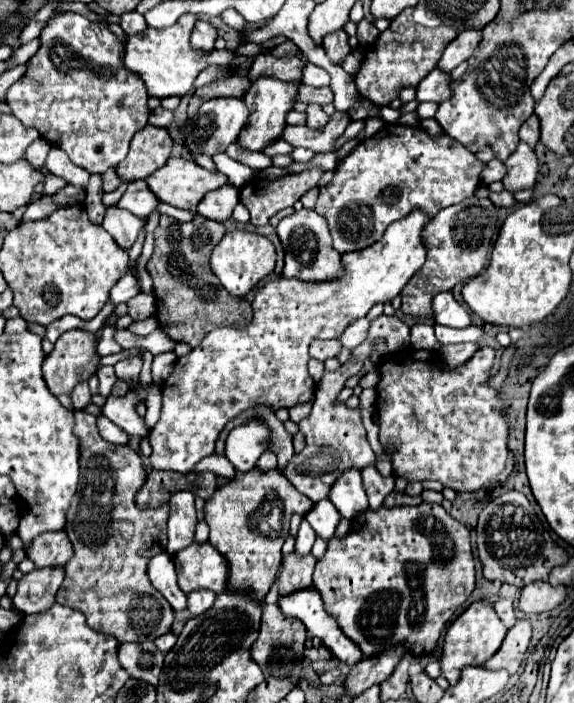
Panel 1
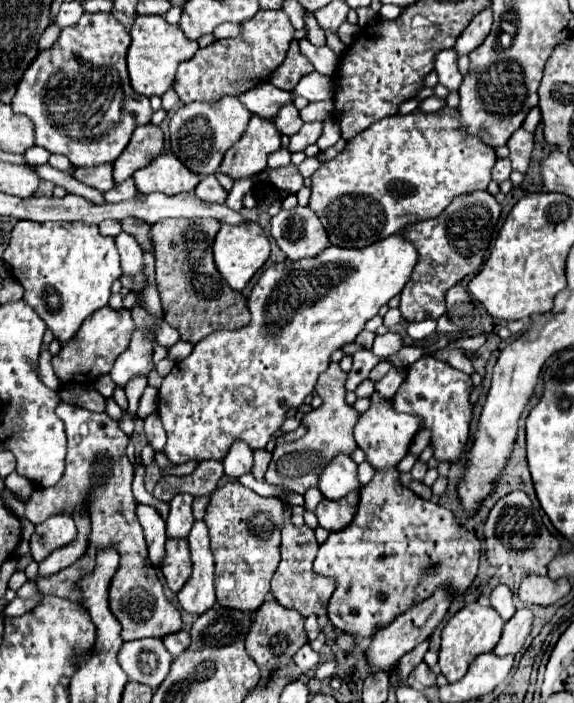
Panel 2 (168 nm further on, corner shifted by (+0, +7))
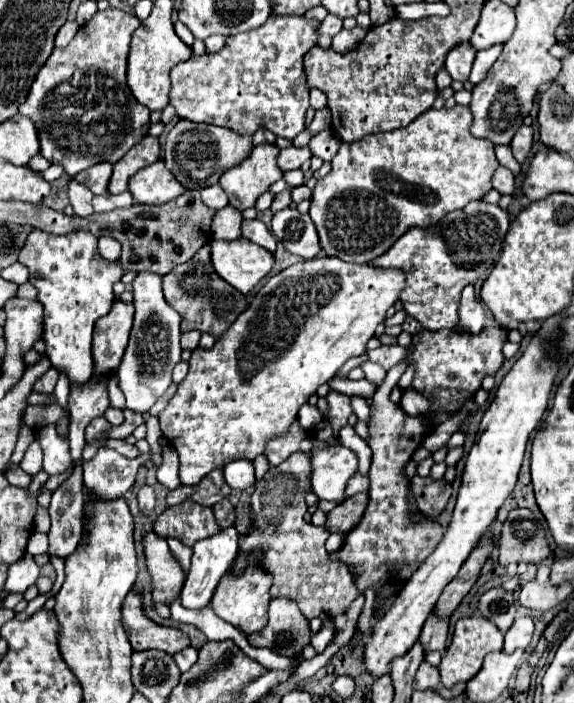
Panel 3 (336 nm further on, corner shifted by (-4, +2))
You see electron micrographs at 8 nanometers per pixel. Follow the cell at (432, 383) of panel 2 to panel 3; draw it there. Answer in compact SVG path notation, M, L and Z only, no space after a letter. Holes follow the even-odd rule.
M408 387L402 395L400 407L408 415L422 415L426 409L430 409L430 397L422 397L422 393L414 393L414 387Z

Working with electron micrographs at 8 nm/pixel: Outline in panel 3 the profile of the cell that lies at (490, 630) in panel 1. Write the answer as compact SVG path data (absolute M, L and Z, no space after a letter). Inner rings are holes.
M472 615L472 617L462 617L456 621L456 627L454 627L454 635L452 635L452 643L450 647L446 649L444 657L442 657L442 663L440 663L440 677L442 677L442 685L444 687L452 687L460 681L470 681L482 667L482 661L488 653L494 653L494 651L502 651L502 645L504 645L504 635L502 631L492 623L492 621L486 621L482 615Z

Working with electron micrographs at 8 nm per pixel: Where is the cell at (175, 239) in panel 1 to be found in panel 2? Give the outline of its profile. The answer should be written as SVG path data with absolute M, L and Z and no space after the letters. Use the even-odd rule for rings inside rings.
M176 218L176 220L162 220L152 224L152 240L156 248L156 286L158 294L162 300L162 310L164 310L164 320L180 330L182 340L190 344L198 344L198 340L206 338L208 334L216 330L238 330L250 322L250 312L248 312L248 302L240 292L234 292L220 272L216 270L214 258L212 258L212 244L214 236L220 228L218 220L212 220L212 236L204 234L204 222L206 220L186 220L186 218Z

